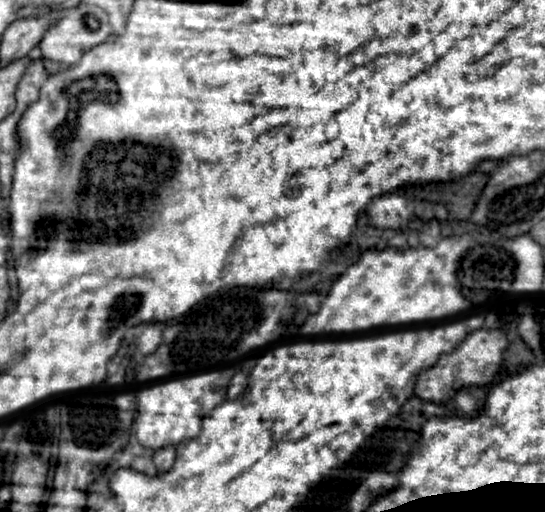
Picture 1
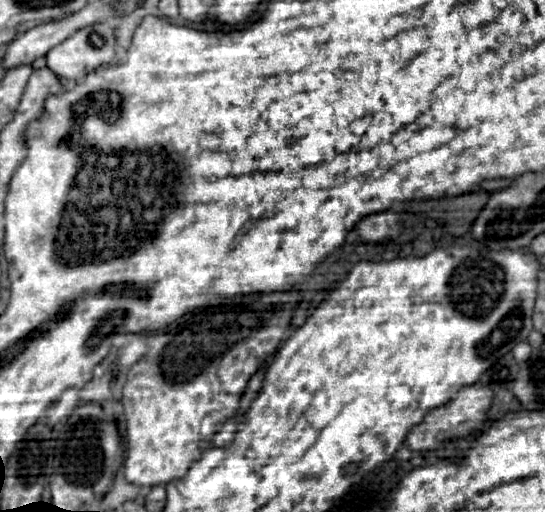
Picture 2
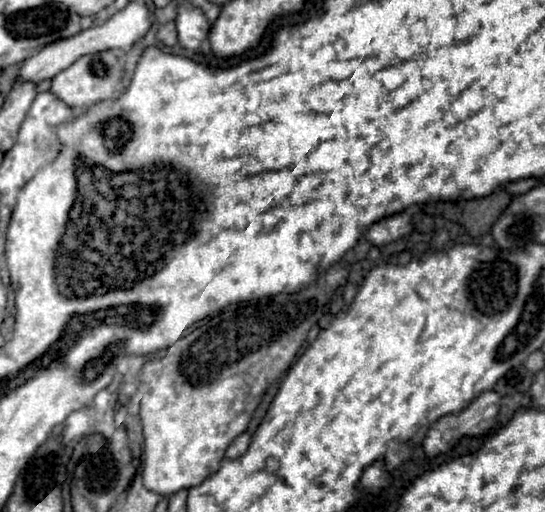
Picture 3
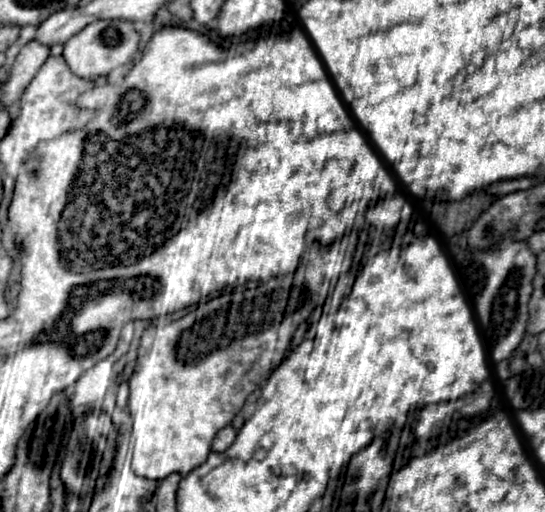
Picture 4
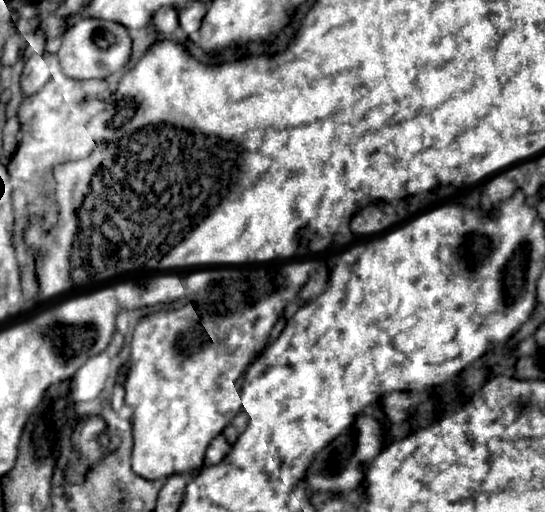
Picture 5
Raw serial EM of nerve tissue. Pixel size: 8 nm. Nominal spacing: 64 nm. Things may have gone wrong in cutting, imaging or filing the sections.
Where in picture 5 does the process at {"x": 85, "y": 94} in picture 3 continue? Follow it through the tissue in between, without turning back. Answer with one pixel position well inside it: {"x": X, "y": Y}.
{"x": 93, "y": 48}

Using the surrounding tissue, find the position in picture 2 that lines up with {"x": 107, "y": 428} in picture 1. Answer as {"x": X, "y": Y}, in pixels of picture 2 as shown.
{"x": 96, "y": 468}

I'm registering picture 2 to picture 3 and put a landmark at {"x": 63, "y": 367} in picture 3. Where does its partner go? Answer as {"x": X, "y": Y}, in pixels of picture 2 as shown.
{"x": 60, "y": 340}

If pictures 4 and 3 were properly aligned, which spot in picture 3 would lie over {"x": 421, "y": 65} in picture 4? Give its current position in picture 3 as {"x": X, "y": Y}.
{"x": 447, "y": 62}

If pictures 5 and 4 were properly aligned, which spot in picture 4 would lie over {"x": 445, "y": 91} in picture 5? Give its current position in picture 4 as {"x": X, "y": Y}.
{"x": 432, "y": 98}

